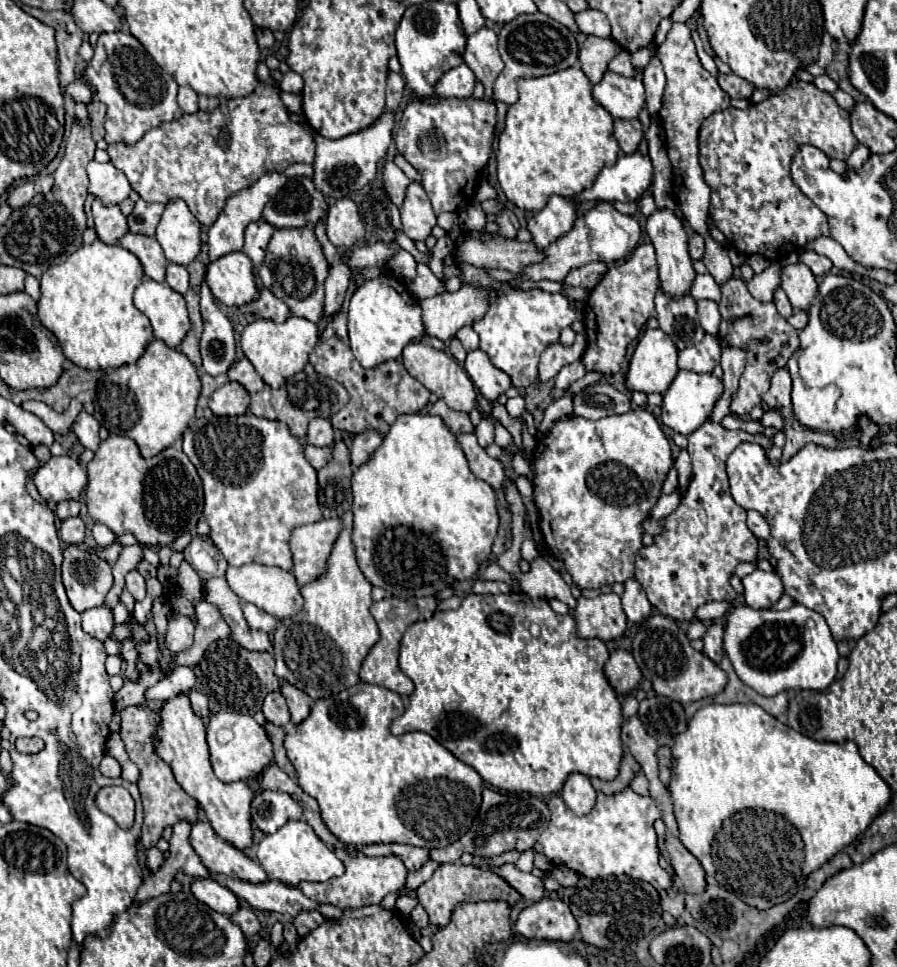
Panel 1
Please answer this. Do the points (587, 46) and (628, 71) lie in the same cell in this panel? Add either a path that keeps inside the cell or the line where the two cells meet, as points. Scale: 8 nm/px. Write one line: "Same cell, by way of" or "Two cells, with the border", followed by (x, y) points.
Two cells, with the border (607, 70), (608, 63), (613, 59), (613, 56), (617, 55), (618, 51), (621, 51), (621, 49)

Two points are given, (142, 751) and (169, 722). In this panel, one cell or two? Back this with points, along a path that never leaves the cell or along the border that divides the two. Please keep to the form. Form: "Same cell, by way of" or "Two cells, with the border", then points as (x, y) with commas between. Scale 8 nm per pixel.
Two cells, with the border (159, 712), (160, 722), (155, 724), (155, 731), (152, 733), (151, 740), (158, 757), (170, 766), (173, 776), (182, 789)

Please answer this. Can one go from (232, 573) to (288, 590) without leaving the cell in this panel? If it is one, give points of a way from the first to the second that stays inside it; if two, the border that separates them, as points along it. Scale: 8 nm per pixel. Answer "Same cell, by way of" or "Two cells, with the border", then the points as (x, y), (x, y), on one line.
Same cell, by way of (277, 588)

